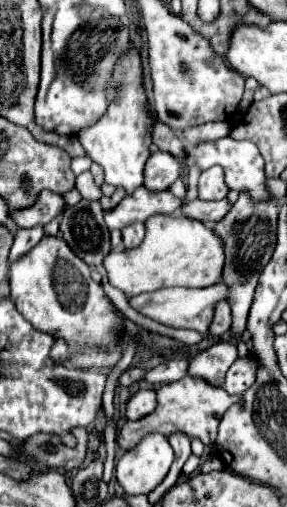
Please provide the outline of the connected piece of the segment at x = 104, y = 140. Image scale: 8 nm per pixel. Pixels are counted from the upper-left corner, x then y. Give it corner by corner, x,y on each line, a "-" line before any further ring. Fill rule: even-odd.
135,49
121,59
121,63
113,71
113,79
107,85
109,109
95,125
83,129
77,139
81,141
85,153
103,167
105,181
113,187
123,187
125,193
133,193
133,189
143,185
143,167
149,159
151,145
151,117
145,111
145,93
141,89
141,59

